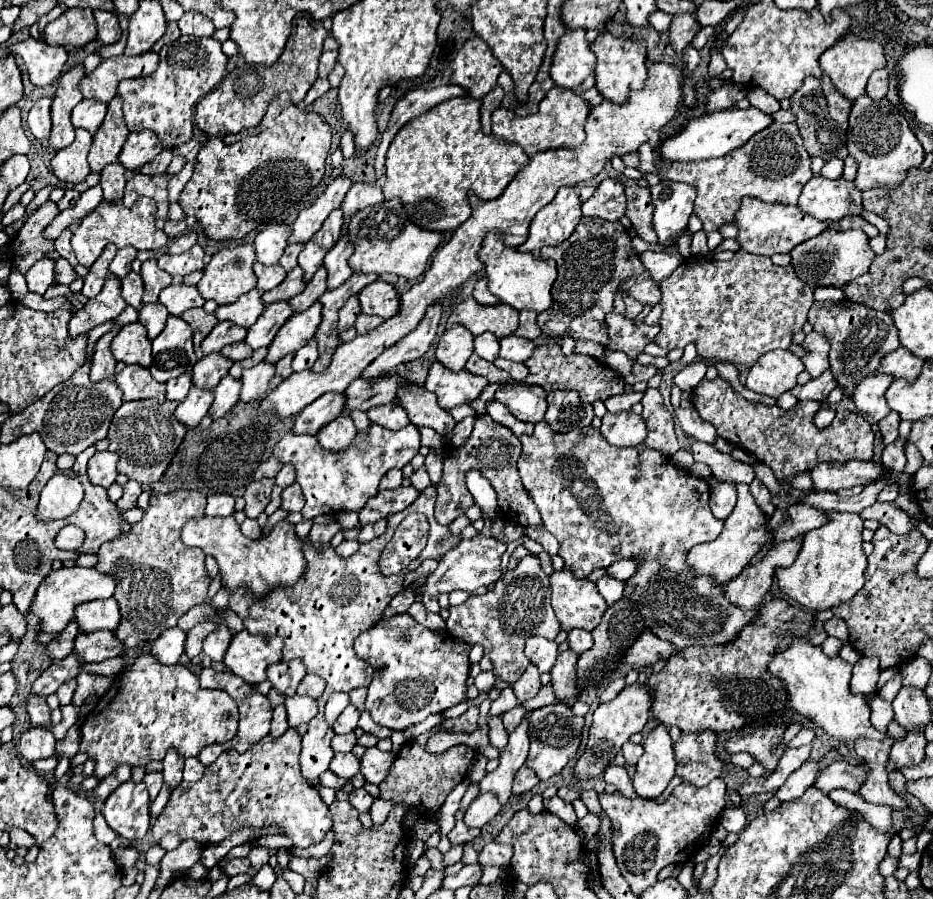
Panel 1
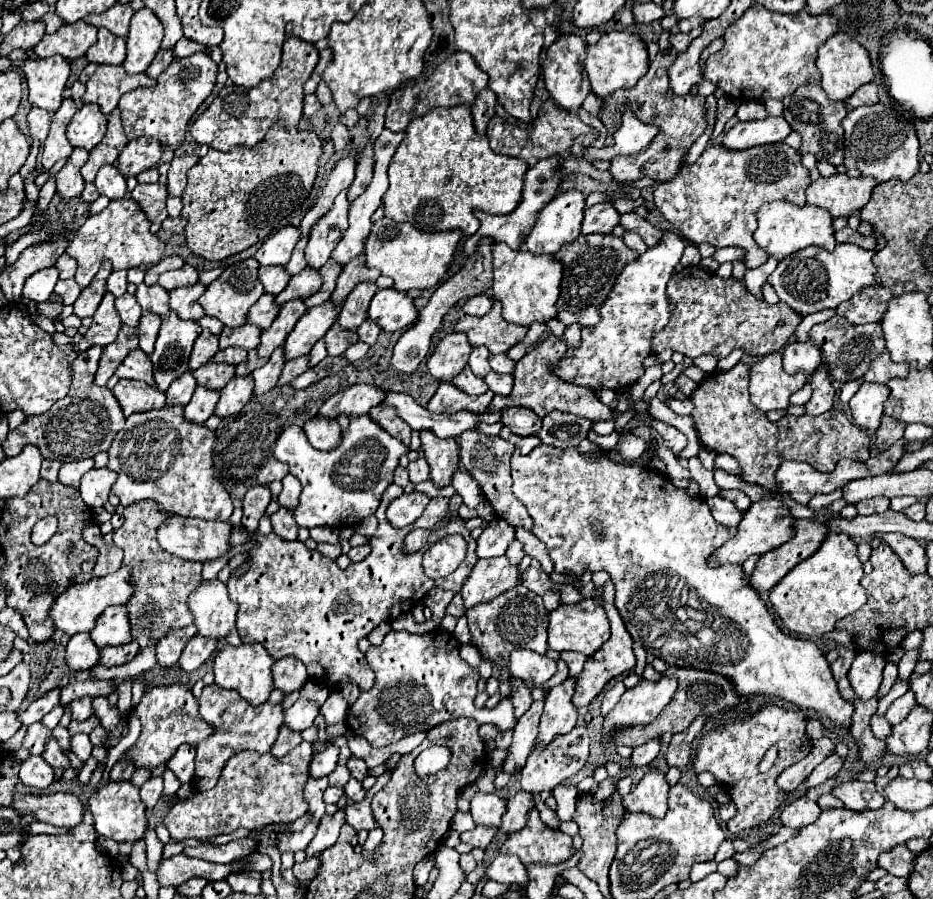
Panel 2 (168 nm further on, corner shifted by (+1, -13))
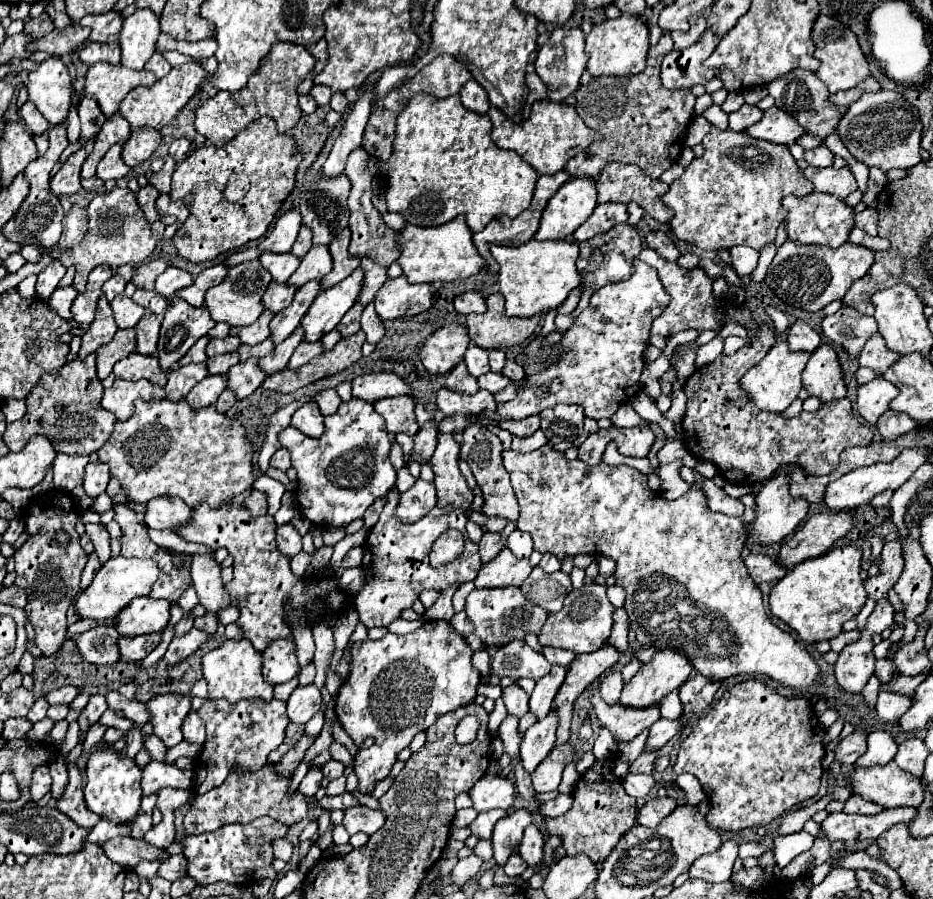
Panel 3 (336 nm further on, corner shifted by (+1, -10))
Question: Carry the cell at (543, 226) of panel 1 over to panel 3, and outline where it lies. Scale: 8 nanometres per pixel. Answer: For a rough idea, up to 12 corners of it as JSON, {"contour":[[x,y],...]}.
{"contour":[[592,179],[566,181],[534,239],[568,239],[592,215]]}

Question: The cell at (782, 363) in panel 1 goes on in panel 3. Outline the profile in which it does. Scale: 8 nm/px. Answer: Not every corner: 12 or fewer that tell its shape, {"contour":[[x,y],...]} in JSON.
{"contour":[[776,343],[740,381],[762,411],[782,413],[810,355]]}

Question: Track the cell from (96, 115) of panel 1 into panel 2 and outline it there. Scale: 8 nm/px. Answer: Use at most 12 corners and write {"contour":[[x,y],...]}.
{"contour":[[84,104],[68,124],[74,148],[92,150],[106,134],[106,116]]}

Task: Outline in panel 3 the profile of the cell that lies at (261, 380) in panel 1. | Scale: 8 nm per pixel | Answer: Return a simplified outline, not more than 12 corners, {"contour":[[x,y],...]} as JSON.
{"contour":[[298,327],[276,345],[270,355],[258,359],[266,375],[286,369],[304,331]]}

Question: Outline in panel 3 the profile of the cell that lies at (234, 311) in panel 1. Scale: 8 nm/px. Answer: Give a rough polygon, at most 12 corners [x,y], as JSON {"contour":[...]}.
{"contour":[[270,283],[262,307],[280,313],[292,303],[290,287]]}

